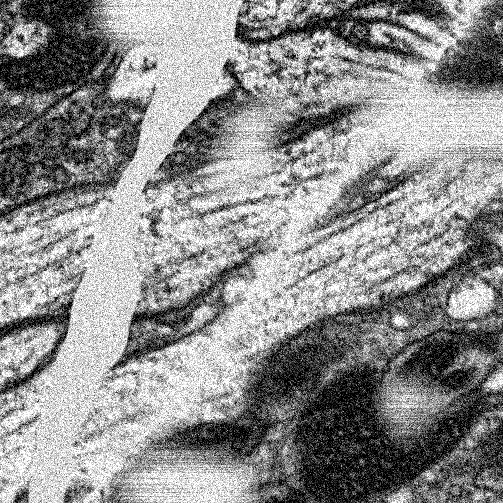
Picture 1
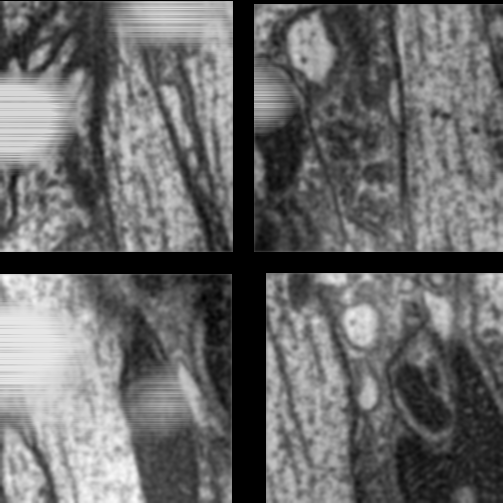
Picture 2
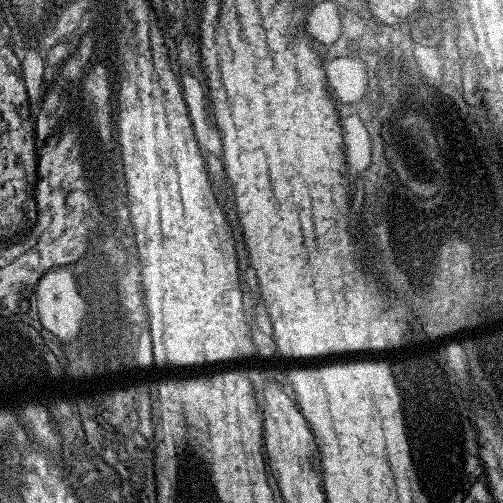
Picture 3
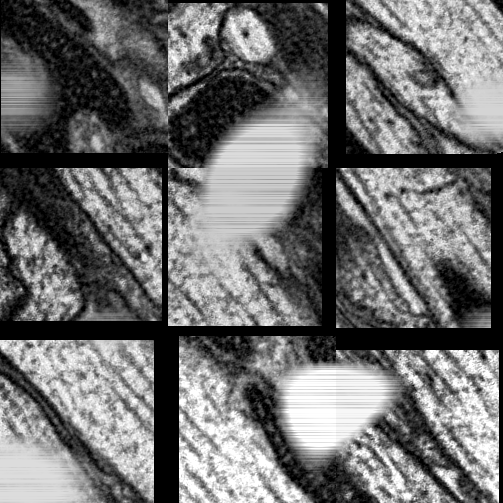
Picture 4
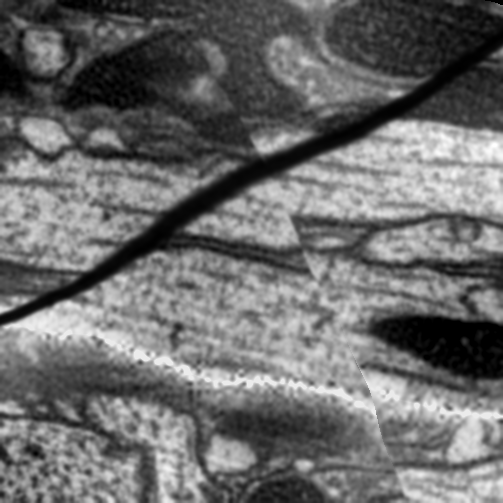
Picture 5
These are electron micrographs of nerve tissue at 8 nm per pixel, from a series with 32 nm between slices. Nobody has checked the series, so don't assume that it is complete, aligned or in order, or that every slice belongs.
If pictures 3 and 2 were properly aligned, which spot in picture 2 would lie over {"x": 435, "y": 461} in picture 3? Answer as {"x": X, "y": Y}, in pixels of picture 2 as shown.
{"x": 167, "y": 490}

